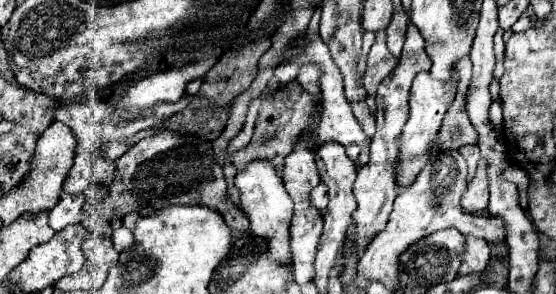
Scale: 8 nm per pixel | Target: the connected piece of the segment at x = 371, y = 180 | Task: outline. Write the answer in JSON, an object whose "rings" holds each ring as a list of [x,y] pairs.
{"rings":[[[408,25],[408,35],[406,35],[406,43],[404,43],[404,49],[400,55],[400,63],[380,83],[378,93],[376,93],[378,111],[376,111],[376,133],[374,133],[372,143],[370,143],[370,163],[366,169],[362,169],[362,167],[358,169],[356,183],[354,183],[354,197],[358,201],[358,209],[354,213],[354,227],[352,227],[350,239],[356,243],[358,253],[362,249],[366,249],[366,245],[372,241],[372,237],[376,233],[380,233],[388,223],[388,215],[392,211],[392,203],[396,197],[392,163],[398,157],[398,149],[394,145],[394,139],[402,133],[402,127],[408,119],[408,91],[412,85],[412,79],[416,77],[416,73],[428,71],[428,69],[430,69],[430,57],[426,55],[424,39],[416,27]]]}

